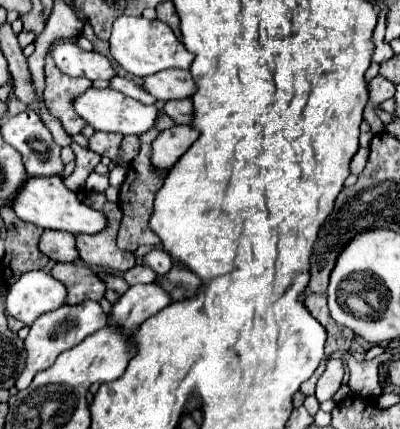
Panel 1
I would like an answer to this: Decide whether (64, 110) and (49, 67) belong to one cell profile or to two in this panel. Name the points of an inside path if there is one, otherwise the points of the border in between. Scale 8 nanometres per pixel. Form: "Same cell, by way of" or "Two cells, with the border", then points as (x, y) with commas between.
Same cell, by way of (60, 89)

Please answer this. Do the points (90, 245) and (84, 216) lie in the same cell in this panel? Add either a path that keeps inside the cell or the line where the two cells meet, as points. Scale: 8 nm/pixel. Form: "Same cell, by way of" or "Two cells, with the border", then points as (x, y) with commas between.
Two cells, with the border (76, 237), (80, 234), (99, 234), (107, 226), (106, 215), (101, 210), (96, 210), (84, 202)

